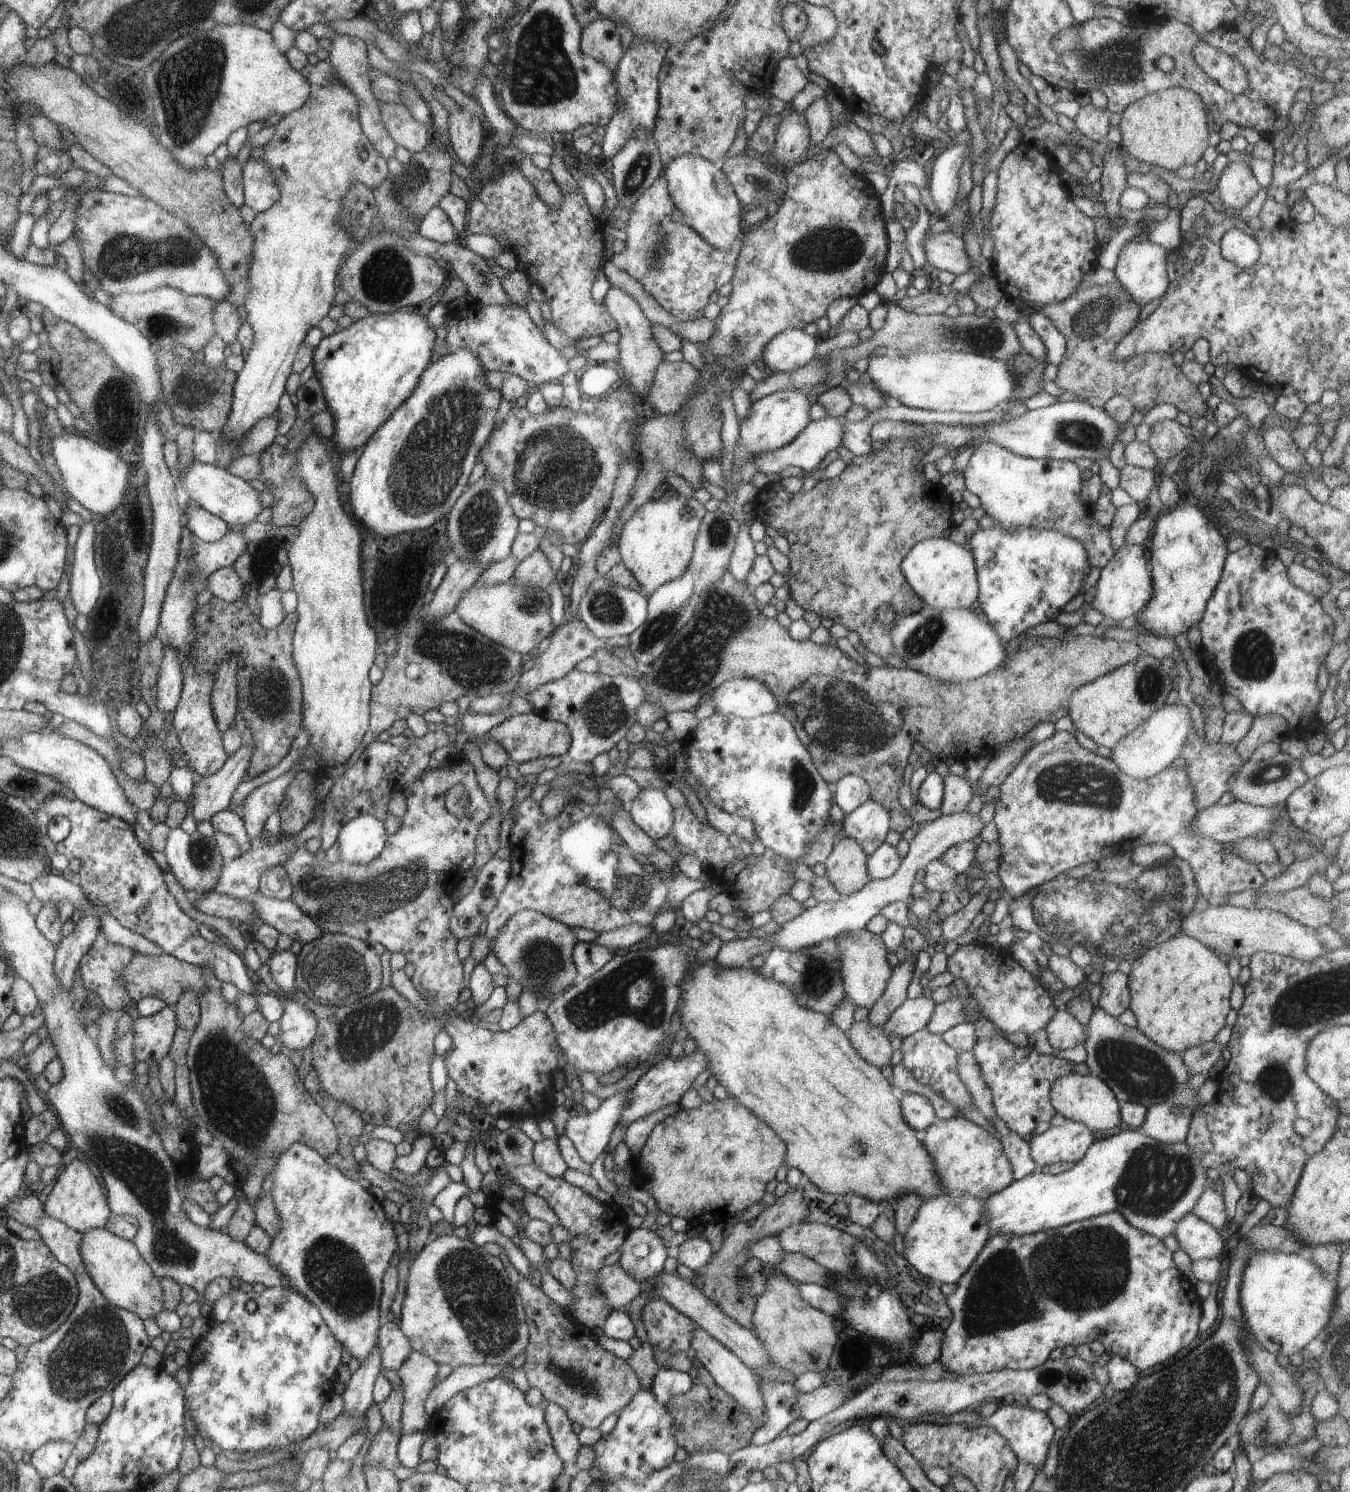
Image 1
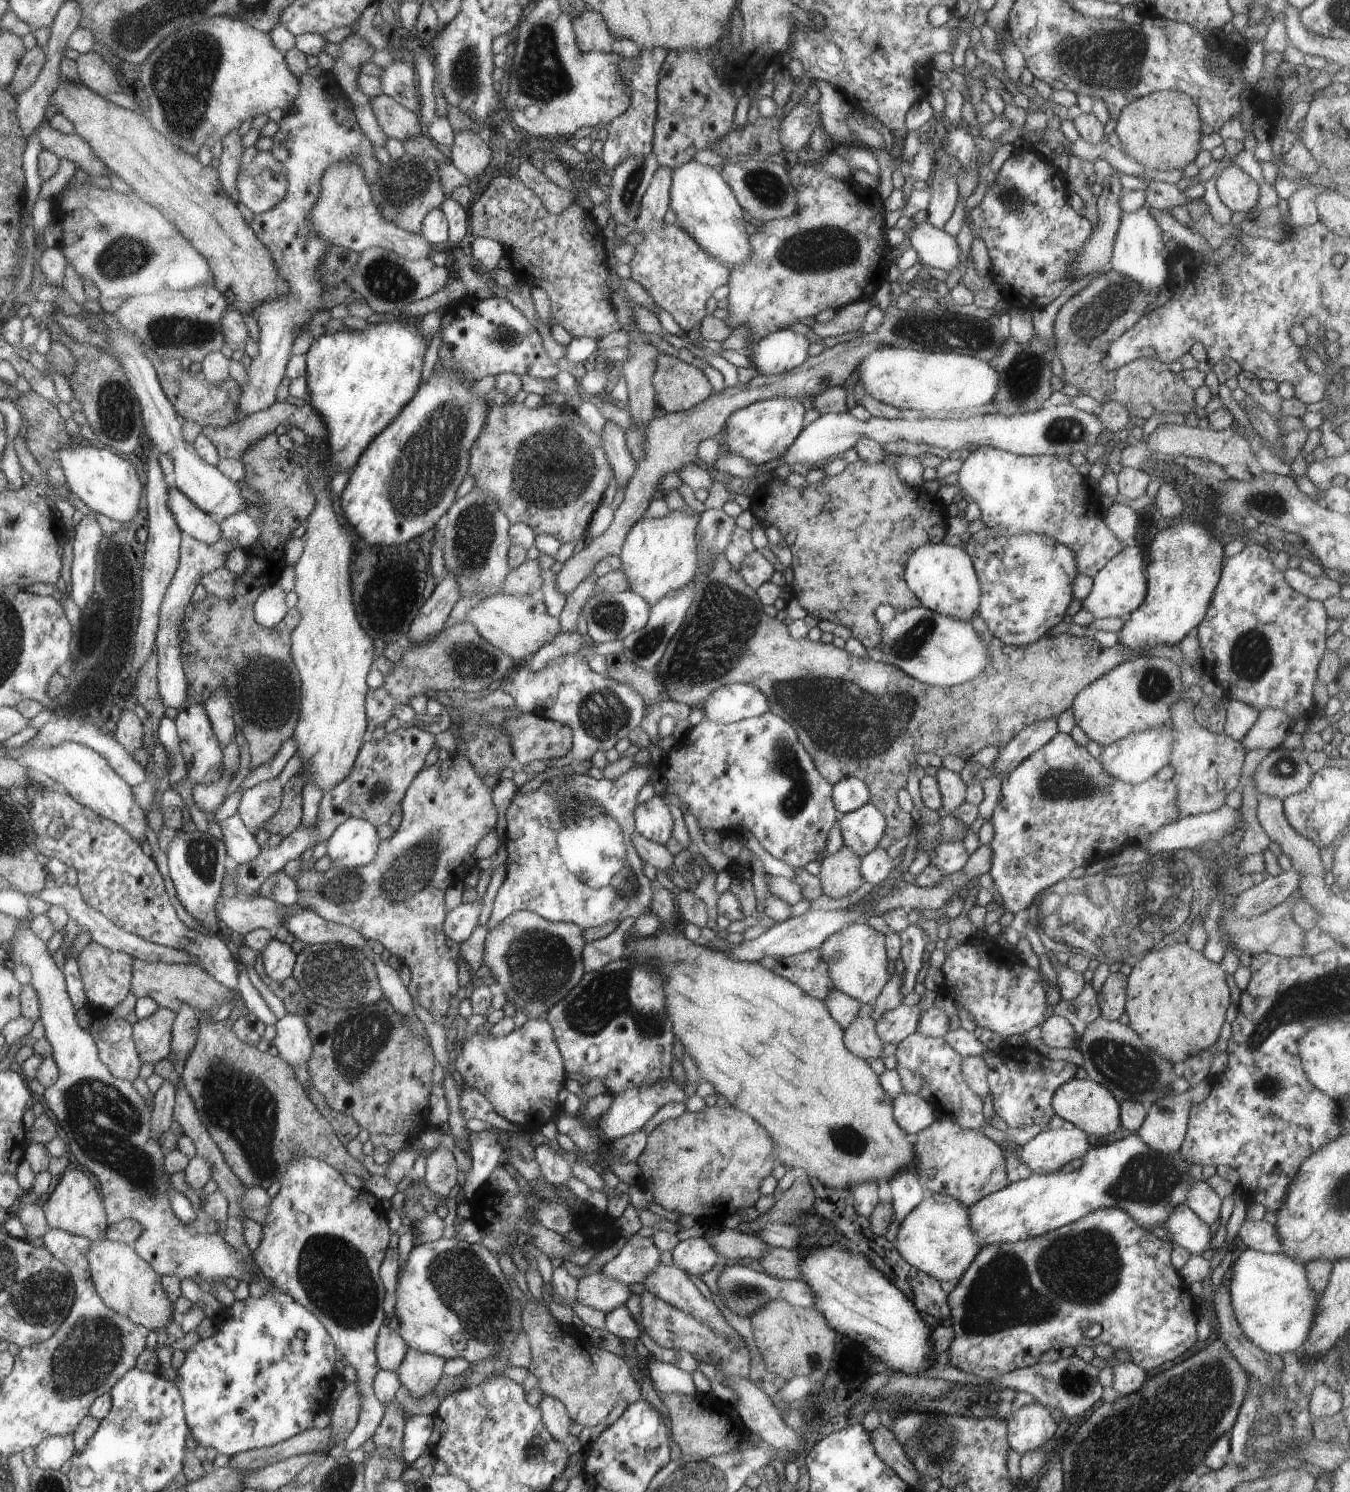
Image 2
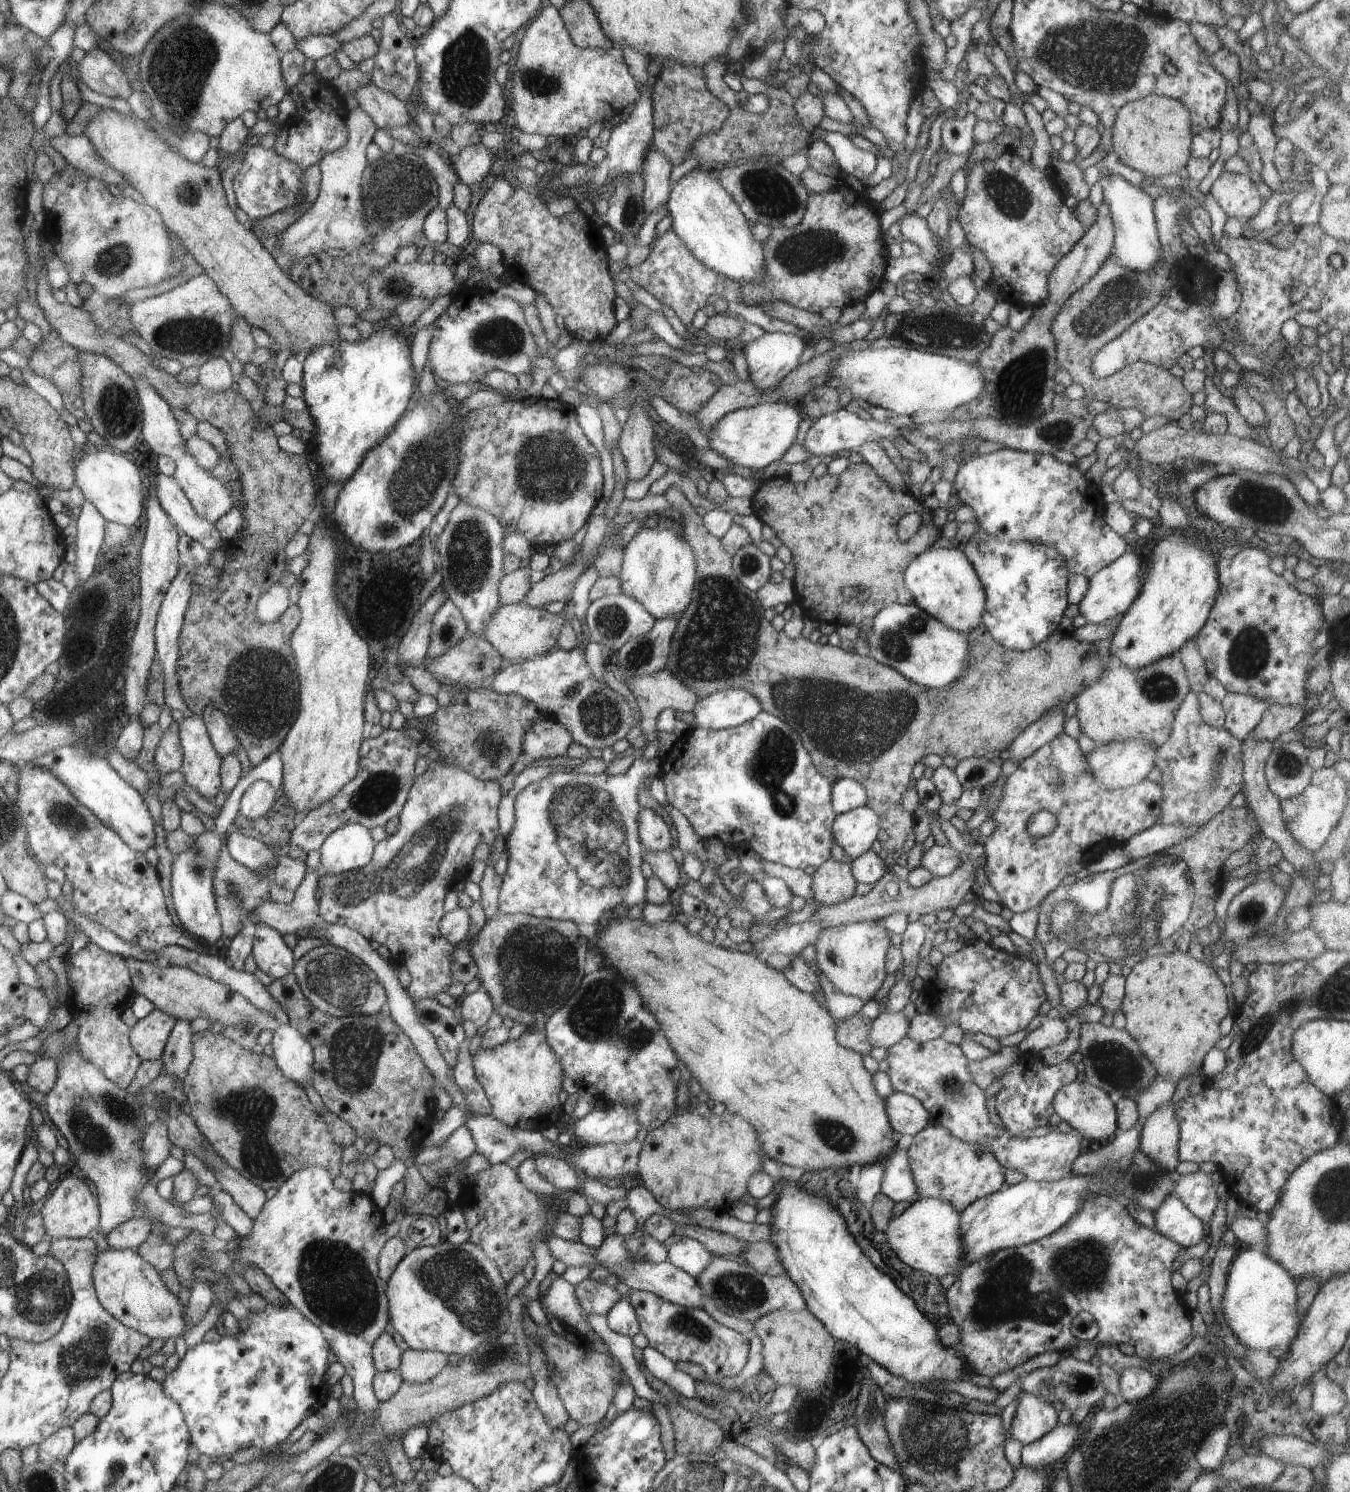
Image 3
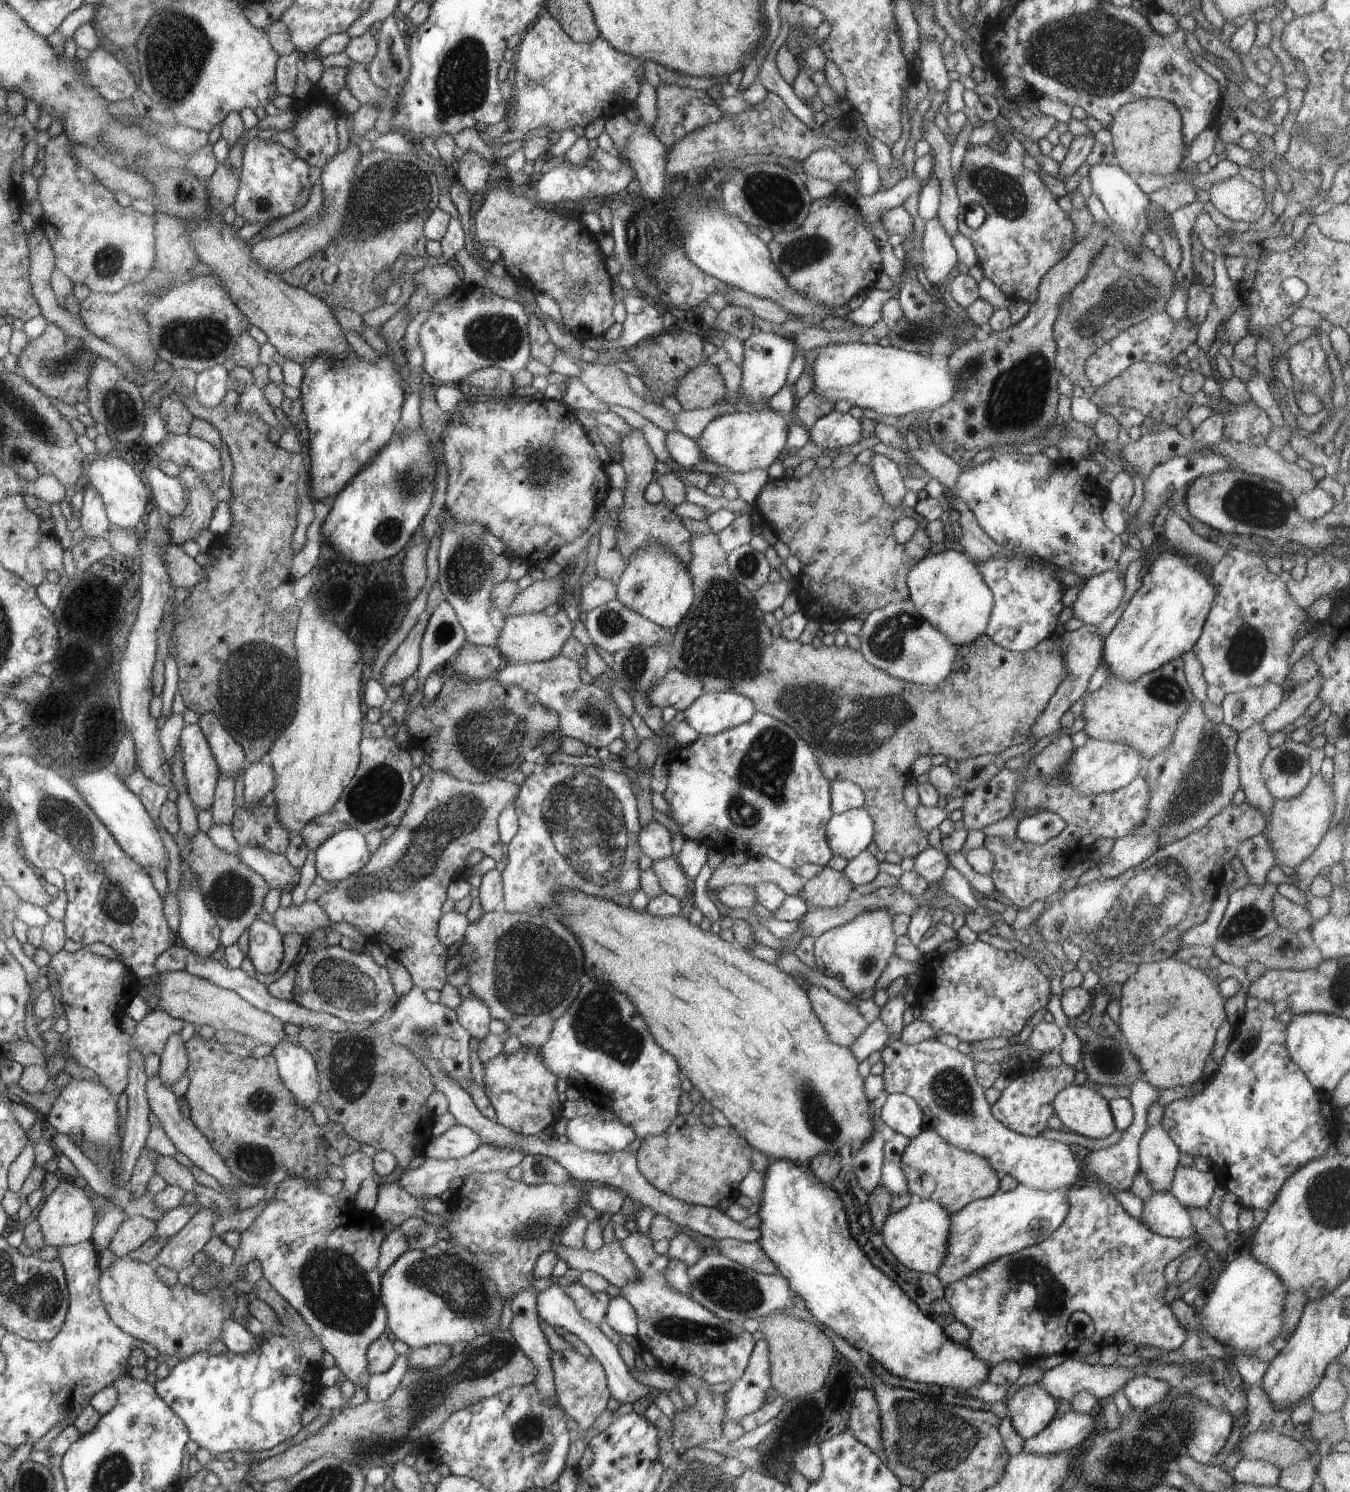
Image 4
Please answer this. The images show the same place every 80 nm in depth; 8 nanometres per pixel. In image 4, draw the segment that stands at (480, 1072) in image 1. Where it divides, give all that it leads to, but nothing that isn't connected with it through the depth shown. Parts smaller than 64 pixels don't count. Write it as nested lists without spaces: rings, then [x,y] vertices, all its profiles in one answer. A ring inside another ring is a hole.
[[[522,1045],[509,1055],[498,1054],[484,1066],[483,1088],[496,1112],[498,1123],[524,1136],[538,1135],[562,1118],[563,1106],[556,1090],[558,1078],[542,1062],[540,1048]]]

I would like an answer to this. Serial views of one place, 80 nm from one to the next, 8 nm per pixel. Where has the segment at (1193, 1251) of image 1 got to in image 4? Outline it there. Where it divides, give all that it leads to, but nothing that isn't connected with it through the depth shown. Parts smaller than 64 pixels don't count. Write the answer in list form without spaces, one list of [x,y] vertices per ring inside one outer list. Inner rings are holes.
[[[1156,1193],[1143,1203],[1140,1220],[1151,1232],[1178,1239],[1196,1236],[1190,1212],[1171,1193]]]

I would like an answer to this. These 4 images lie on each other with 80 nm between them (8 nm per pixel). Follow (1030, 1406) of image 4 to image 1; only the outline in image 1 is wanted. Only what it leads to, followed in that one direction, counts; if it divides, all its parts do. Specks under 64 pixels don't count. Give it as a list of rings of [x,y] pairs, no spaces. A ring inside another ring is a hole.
[[[999,1401],[999,1408],[986,1420],[986,1426],[996,1428],[1004,1440],[1010,1444],[1019,1462],[1032,1464],[1032,1468],[1040,1470],[1046,1464],[1050,1444],[1057,1429],[1047,1416],[1047,1412],[1028,1406],[1015,1406]]]

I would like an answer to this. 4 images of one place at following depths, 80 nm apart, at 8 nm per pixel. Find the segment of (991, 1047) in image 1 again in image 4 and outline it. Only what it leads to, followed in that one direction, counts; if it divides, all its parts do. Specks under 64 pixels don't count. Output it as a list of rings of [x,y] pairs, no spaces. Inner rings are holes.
[[[1037,1063],[1013,1073],[1012,1080],[1002,1090],[999,1100],[991,1104],[992,1115],[1007,1128],[1020,1135],[1036,1137],[1048,1127],[1048,1119],[1054,1114],[1053,1101],[1058,1092],[1071,1086],[1077,1071],[1075,1066],[1060,1064],[1056,1068],[1044,1068]]]

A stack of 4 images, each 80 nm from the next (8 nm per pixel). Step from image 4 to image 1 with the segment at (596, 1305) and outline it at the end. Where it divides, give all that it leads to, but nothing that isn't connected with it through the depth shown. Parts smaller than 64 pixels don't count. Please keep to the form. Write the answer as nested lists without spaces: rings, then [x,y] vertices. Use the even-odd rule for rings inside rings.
[[[612,1264],[612,1266],[604,1266],[598,1272],[598,1284],[600,1290],[606,1296],[608,1306],[613,1310],[624,1309],[627,1304],[639,1298],[644,1291],[642,1290],[643,1282],[634,1280],[624,1268],[620,1268],[620,1264]]]

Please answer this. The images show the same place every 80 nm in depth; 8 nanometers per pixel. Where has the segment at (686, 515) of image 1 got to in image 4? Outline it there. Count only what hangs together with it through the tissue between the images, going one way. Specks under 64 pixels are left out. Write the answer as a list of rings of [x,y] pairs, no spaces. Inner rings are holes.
[[[652,540],[650,544],[644,544],[644,548],[636,548],[636,552],[632,552],[617,583],[616,595],[626,608],[632,608],[664,629],[675,630],[694,604],[689,564],[682,564],[680,556],[676,556],[672,548],[660,544],[660,540]]]

